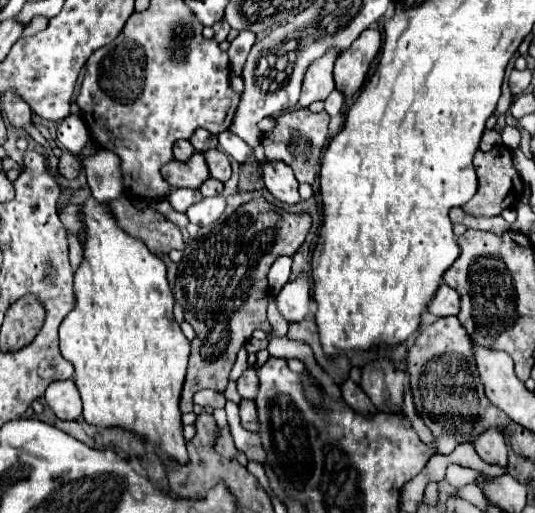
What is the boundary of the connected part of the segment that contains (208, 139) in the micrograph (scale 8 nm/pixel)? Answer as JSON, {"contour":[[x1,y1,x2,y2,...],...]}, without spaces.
{"contour":[[196,129,194,135,190,137,190,143,194,145,196,151,208,151,208,149,218,147,218,139,212,133,208,133,206,129]]}

